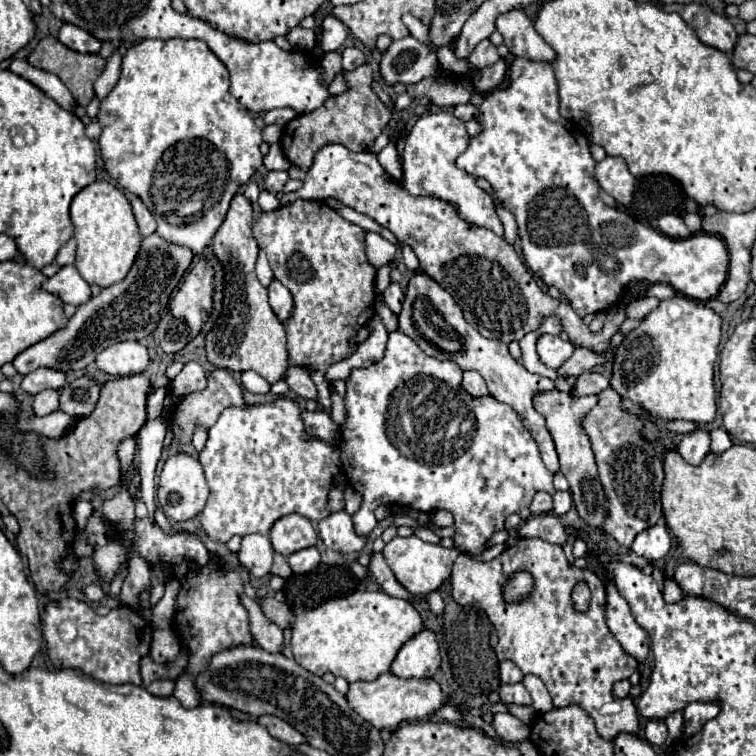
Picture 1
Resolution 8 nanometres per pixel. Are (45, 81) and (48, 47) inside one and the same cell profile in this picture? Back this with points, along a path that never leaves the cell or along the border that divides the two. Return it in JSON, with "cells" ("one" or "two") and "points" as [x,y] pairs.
{"cells":"two","points":[[27,59],[29,64],[32,64],[35,68],[41,68],[41,70],[56,74],[61,79],[61,82],[69,88],[71,93]]}

